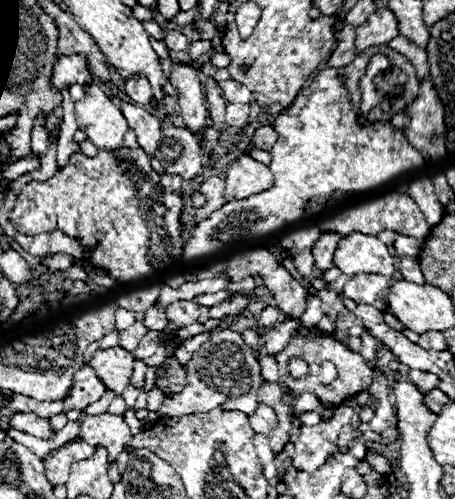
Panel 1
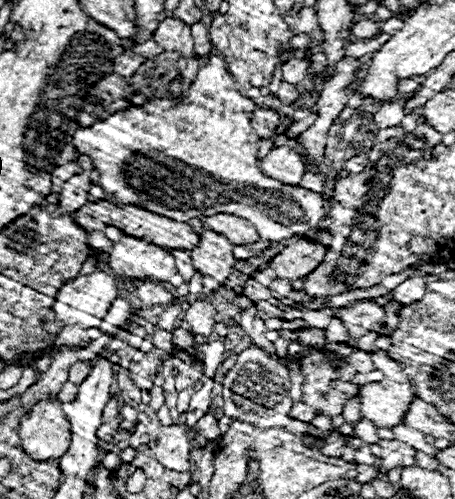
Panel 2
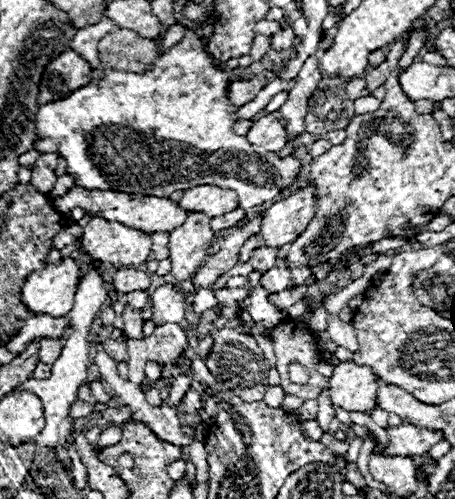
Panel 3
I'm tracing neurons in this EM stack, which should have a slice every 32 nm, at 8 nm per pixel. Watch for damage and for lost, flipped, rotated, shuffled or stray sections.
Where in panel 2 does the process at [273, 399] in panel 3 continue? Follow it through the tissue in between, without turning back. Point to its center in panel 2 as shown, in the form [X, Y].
[302, 412]

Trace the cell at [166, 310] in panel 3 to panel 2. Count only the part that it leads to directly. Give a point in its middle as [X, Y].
[201, 315]

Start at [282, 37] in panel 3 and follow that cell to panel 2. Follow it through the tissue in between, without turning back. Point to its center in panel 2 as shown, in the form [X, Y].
[294, 72]

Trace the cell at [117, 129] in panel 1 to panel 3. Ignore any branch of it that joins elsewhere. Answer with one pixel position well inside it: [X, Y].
[419, 82]

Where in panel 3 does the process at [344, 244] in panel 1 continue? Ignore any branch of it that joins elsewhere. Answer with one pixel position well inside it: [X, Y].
[102, 240]

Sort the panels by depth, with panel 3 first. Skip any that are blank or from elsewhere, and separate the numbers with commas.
3, 2, 1

